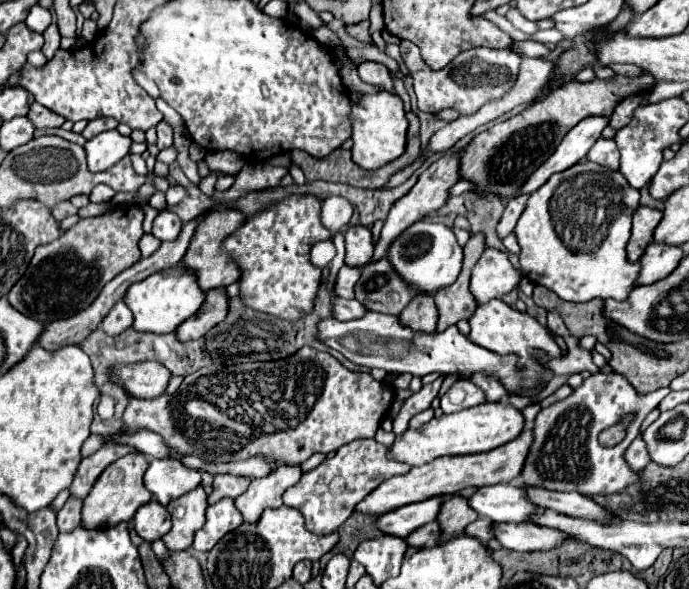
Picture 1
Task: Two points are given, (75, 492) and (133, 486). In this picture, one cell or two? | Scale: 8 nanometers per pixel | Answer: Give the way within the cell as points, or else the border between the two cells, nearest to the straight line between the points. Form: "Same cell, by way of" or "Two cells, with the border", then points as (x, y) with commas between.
Two cells, with the border (83, 499), (90, 493), (98, 476), (112, 462), (128, 454), (139, 453)

